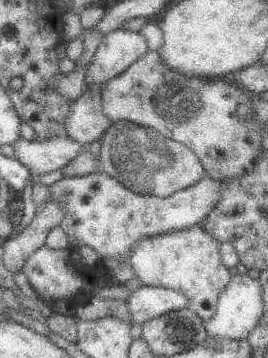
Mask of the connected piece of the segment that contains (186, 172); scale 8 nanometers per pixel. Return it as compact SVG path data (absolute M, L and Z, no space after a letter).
M129 120L113 123L104 134L102 143L102 171L116 177L124 186L138 194L166 198L206 176L201 159L189 147L182 142L167 139L158 132L153 133L150 127Z

